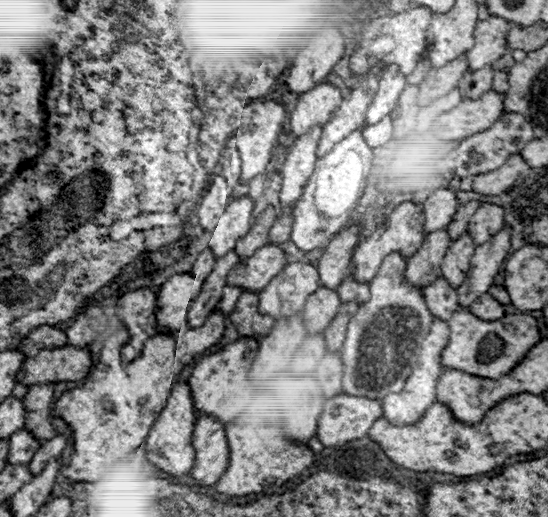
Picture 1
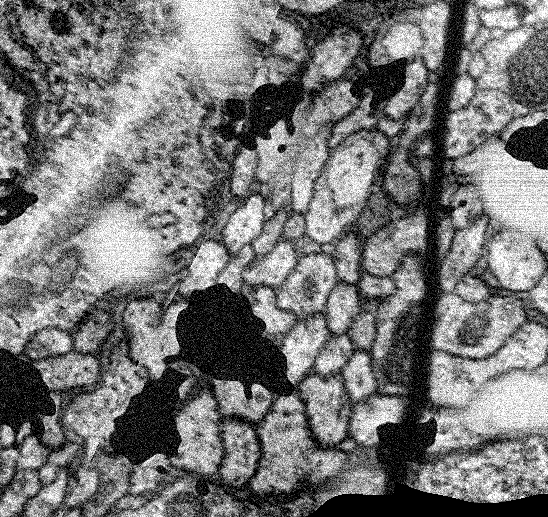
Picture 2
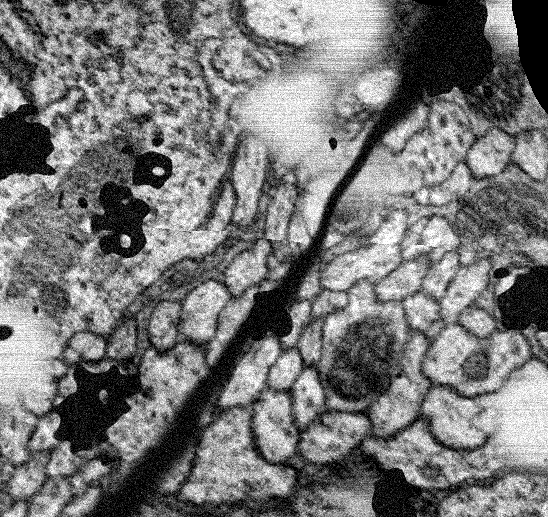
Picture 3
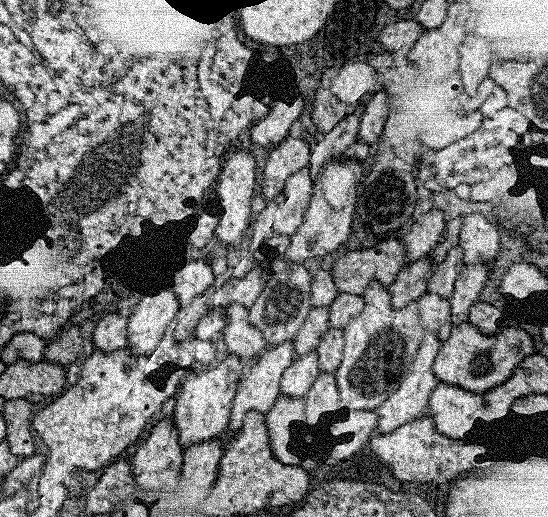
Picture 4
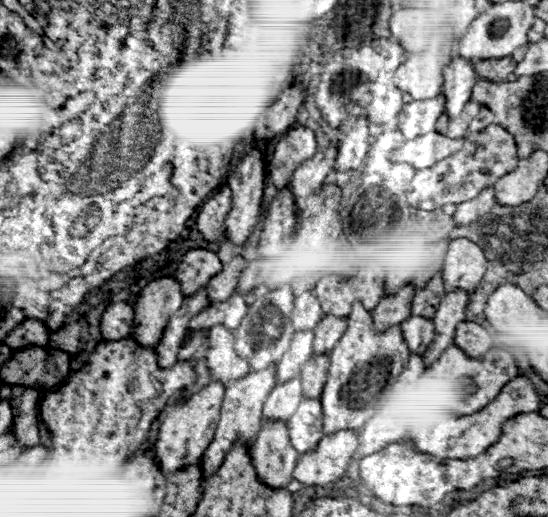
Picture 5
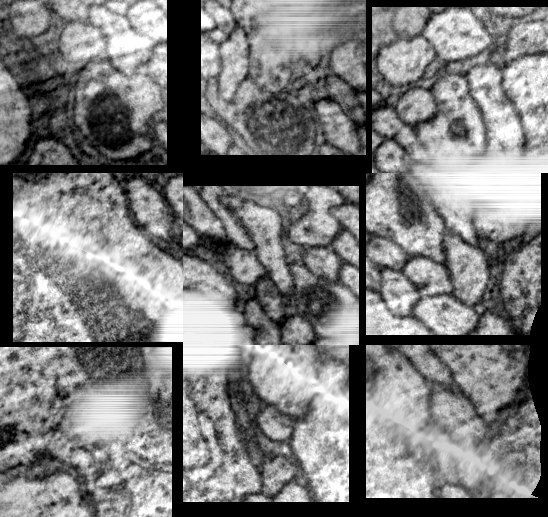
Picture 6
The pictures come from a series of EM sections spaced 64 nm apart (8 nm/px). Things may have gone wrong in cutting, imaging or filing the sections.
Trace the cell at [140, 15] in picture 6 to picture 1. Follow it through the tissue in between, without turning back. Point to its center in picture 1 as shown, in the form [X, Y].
[491, 36]

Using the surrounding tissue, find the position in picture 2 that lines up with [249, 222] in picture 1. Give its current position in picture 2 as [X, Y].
[268, 213]

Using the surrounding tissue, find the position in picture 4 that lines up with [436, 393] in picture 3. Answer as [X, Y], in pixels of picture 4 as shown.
[447, 386]

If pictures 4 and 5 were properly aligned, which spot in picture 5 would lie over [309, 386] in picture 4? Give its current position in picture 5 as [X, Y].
[298, 403]

